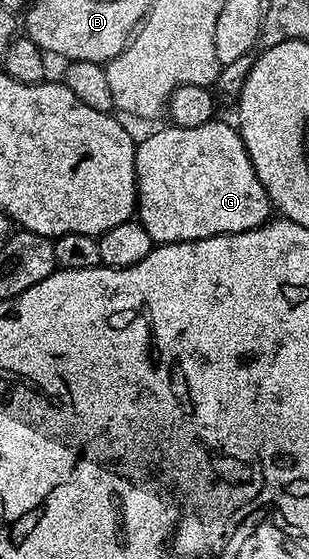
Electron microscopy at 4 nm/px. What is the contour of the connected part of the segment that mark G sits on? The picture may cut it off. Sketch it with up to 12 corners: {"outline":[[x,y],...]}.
{"outline":[[235,125],[136,147],[153,243],[263,226],[274,207]]}

